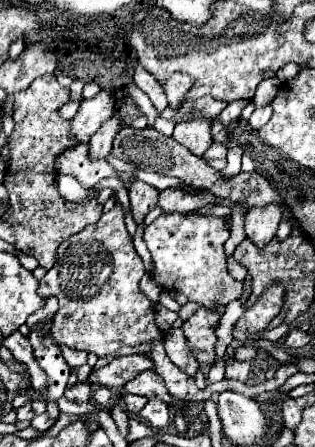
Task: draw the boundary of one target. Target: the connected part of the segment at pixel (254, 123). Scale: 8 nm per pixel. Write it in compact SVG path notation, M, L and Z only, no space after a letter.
M271 106L257 108L257 110L251 114L251 118L249 118L249 126L251 126L253 130L259 130L261 126L265 126L265 124L269 122L269 118L271 118Z

